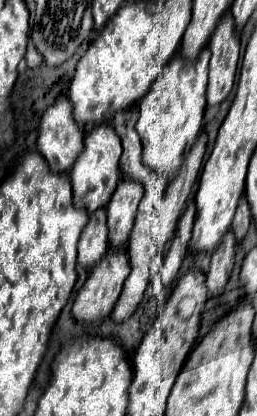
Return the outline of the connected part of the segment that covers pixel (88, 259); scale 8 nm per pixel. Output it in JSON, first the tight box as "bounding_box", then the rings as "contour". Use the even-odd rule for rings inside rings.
{"bounding_box":[79,208,109,268],"contour":[[[99,208],[97,212],[93,212],[89,216],[89,222],[81,234],[79,240],[79,264],[83,264],[85,268],[93,268],[97,260],[101,260],[101,256],[105,254],[107,246],[109,246],[109,236],[107,236],[107,216],[105,216],[105,208]]]}

